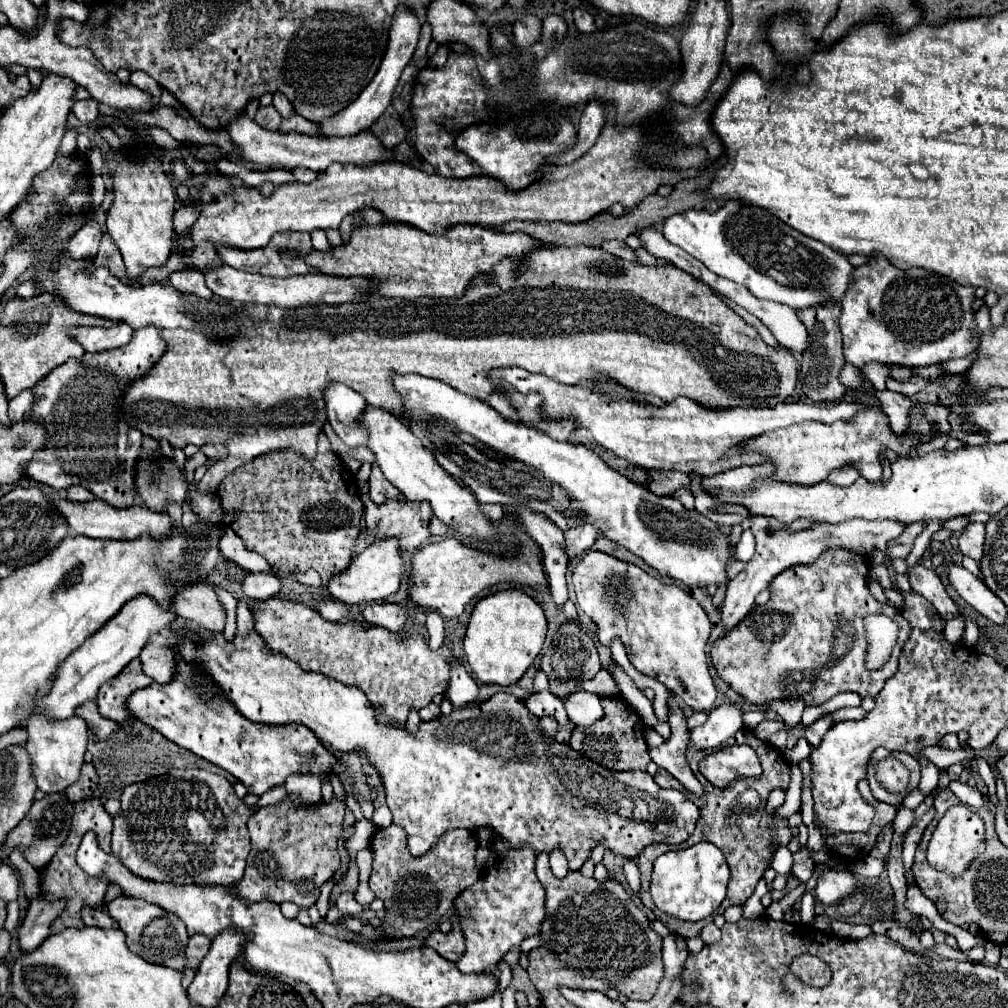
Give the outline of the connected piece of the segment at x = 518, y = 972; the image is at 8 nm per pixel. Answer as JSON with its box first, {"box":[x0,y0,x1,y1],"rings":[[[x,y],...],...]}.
{"box":[503,964,537,1000],"rings":[[[515,964],[513,968],[511,968],[511,972],[513,972],[513,980],[511,980],[511,984],[507,986],[507,990],[503,992],[503,998],[507,998],[507,1000],[513,1000],[513,996],[515,996],[515,992],[537,992],[537,988],[531,984],[531,980],[529,980],[529,976],[527,976],[527,970],[521,966],[521,964]]]}

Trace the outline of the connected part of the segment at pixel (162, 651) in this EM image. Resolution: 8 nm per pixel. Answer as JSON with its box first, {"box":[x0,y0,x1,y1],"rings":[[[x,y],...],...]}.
{"box":[139,630,175,684],"rings":[[[169,630],[153,634],[139,660],[143,664],[143,672],[153,678],[159,684],[167,684],[171,680],[171,676],[175,674],[175,662],[173,662],[173,650],[167,646],[169,644]]]}

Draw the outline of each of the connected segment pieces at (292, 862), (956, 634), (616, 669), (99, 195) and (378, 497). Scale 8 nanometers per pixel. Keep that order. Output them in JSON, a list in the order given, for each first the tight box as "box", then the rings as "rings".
[{"box":[231,796,345,908],"rings":[[[285,796],[283,802],[275,806],[265,806],[259,808],[251,820],[247,822],[249,834],[251,834],[251,852],[247,856],[247,868],[245,874],[239,882],[235,882],[231,888],[233,892],[249,902],[261,902],[261,900],[271,900],[275,904],[281,902],[295,902],[301,908],[309,908],[315,904],[319,898],[319,888],[329,882],[339,868],[339,838],[341,838],[341,826],[343,826],[343,816],[345,816],[345,802],[341,802],[337,796],[329,804],[319,802],[319,804],[303,804],[299,798],[291,800],[291,796]]]},{"box":[945,618,965,644],"rings":[[[955,618],[955,620],[949,620],[947,624],[945,624],[945,638],[949,640],[949,642],[953,642],[953,644],[957,644],[961,638],[963,638],[963,634],[965,634],[965,622],[963,620],[959,620],[959,618]]]},{"box":[609,660,660,726],"rings":[[[613,660],[609,662],[609,674],[613,676],[613,680],[617,682],[617,688],[619,688],[619,694],[625,698],[625,702],[627,704],[631,704],[635,710],[637,710],[637,714],[645,720],[645,724],[649,724],[649,726],[657,726],[660,723],[657,720],[657,716],[653,714],[653,706],[651,706],[651,702],[643,696],[643,692],[635,686],[635,682],[625,674],[625,670],[619,666],[619,664],[615,664]]]},{"box":[91,175,106,208],"rings":[[[97,175],[93,177],[93,192],[91,193],[93,196],[93,208],[99,208],[104,199],[106,193],[106,187],[104,183],[104,178],[101,175]]]},{"box":[368,465,399,504],"rings":[[[372,465],[368,485],[368,495],[375,504],[381,504],[385,500],[397,500],[397,496],[399,496],[399,490],[395,486],[391,486],[377,465]]]}]

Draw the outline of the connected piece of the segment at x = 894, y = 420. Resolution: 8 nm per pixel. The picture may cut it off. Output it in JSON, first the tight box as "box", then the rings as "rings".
{"box":[867,386,915,436],"rings":[[[873,386],[867,388],[871,394],[875,394],[875,398],[879,400],[883,412],[889,416],[889,424],[895,436],[903,436],[909,432],[909,424],[911,424],[911,412],[915,408],[915,402],[903,394],[897,392],[889,392],[889,390],[875,390]]]}

